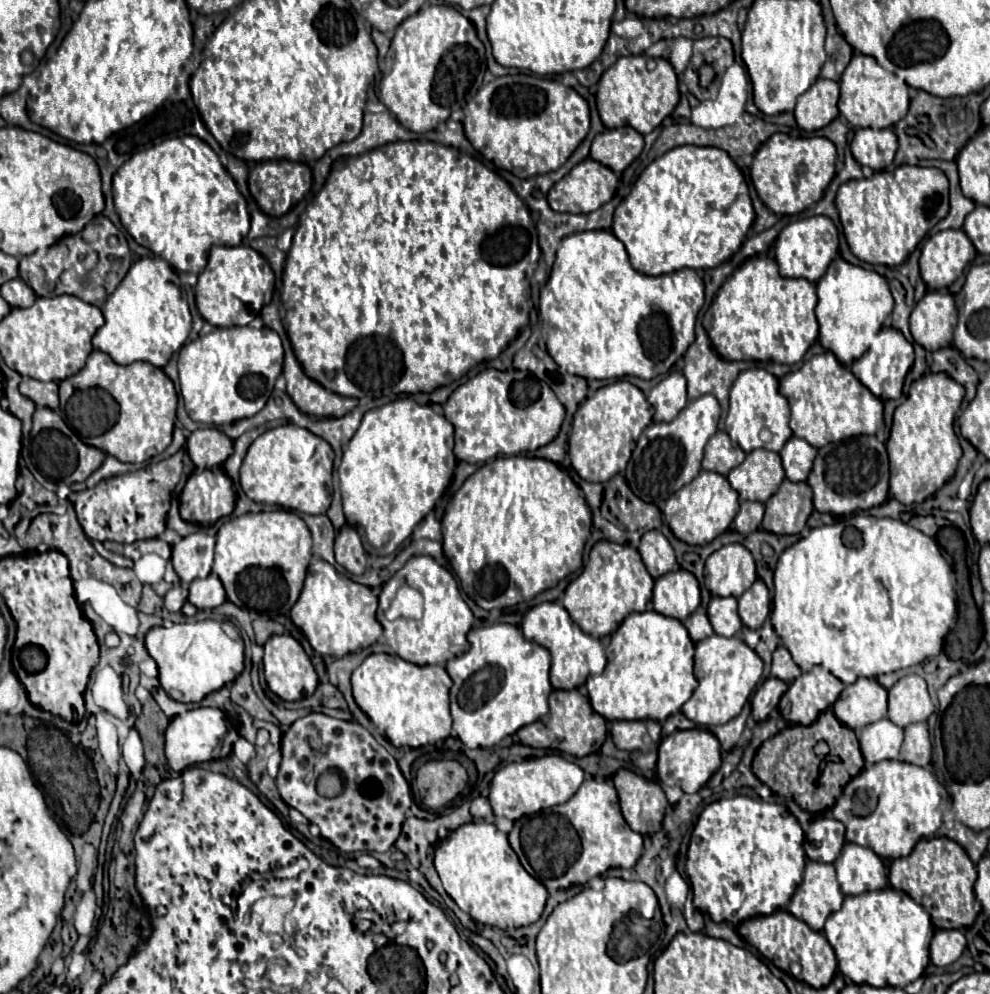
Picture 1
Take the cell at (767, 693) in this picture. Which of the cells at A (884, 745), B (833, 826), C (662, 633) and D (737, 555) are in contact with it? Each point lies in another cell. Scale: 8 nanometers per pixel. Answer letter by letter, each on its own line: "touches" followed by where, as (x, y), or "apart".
A: apart
B: apart
C: apart
D: apart

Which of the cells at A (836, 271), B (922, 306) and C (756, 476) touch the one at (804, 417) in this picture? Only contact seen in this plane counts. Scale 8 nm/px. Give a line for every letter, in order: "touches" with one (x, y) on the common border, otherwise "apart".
A: touches (838, 359)
B: apart
C: apart

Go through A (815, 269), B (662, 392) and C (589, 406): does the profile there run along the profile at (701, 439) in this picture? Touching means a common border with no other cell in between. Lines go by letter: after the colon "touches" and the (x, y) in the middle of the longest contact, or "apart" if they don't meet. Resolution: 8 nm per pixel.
A: apart
B: touches (675, 417)
C: touches (635, 445)

